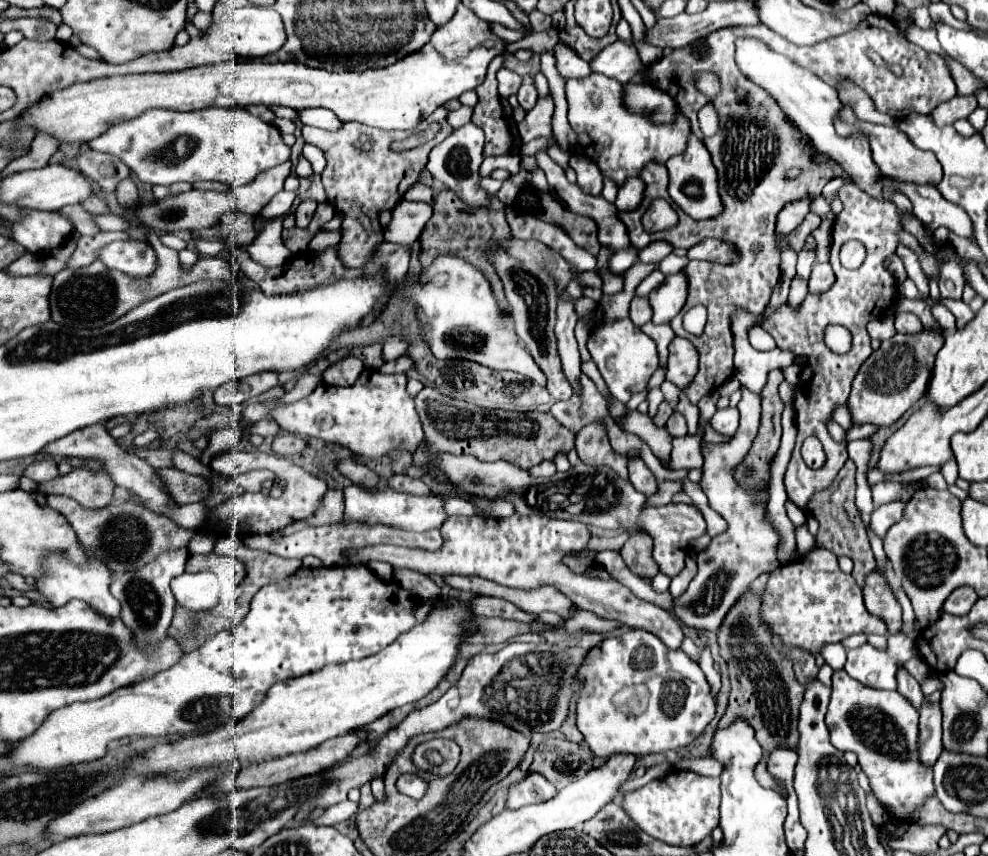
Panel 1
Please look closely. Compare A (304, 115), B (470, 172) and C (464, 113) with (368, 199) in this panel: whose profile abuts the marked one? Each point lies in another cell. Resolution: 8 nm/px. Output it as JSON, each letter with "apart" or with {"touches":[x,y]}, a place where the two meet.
{"A":{"touches":[323,128]},"B":{"touches":[435,146]},"C":{"touches":[449,123]}}

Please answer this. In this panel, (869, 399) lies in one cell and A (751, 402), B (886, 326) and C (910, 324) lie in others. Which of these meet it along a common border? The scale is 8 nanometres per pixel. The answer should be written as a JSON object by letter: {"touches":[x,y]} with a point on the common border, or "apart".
{"A":"apart","B":{"touches":[890,338]},"C":{"touches":[910,333]}}

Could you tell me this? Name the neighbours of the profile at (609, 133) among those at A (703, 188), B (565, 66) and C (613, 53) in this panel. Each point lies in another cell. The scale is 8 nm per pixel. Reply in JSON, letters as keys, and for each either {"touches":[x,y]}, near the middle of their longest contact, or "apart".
{"A":{"touches":[682,152]},"B":{"touches":[578,77]},"C":{"touches":[608,77]}}

